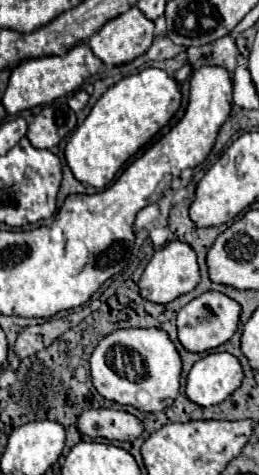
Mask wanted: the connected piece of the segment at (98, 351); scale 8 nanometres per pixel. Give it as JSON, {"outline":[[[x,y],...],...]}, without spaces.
{"outline":[[[159,328],[115,330],[105,336],[91,354],[91,378],[97,392],[113,402],[143,412],[159,412],[179,394],[181,356],[169,336]]]}

